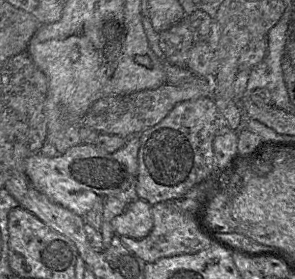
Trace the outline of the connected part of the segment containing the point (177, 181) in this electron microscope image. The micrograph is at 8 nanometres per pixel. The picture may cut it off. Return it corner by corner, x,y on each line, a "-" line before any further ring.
201,97
177,104
165,118
155,126
145,129
139,135
140,147
138,152
138,173
136,177
136,193
139,199
148,202
151,206
167,200
182,197
192,187
211,178
215,171
213,140
217,135
233,131
218,110
215,100
210,97

